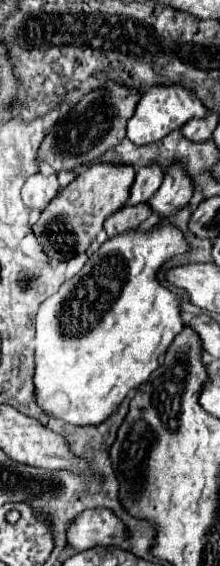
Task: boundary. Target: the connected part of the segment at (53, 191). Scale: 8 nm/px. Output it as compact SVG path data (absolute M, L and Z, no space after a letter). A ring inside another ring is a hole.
M34 174L26 180L24 188L22 188L22 196L24 196L24 204L28 208L34 210L44 210L52 198L56 198L60 192L60 184L58 184L58 176L56 174Z

